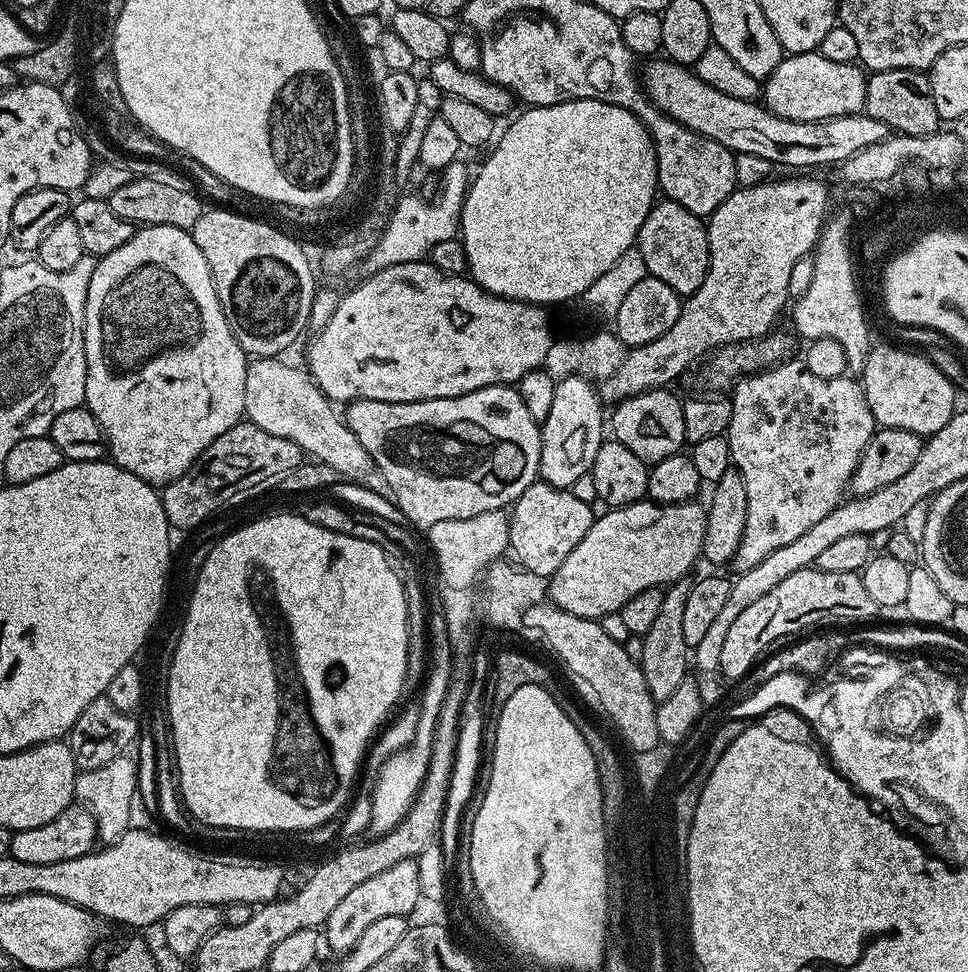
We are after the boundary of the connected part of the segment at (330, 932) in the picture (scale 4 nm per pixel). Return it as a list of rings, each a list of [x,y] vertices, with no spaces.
[[[403,860],[390,866],[390,870],[382,870],[382,874],[374,874],[374,878],[350,890],[350,894],[346,894],[342,903],[331,912],[322,929],[327,951],[329,948],[332,952],[343,954],[354,950],[362,934],[366,934],[366,929],[373,922],[378,922],[378,918],[409,917],[419,896],[419,866],[416,860]]]

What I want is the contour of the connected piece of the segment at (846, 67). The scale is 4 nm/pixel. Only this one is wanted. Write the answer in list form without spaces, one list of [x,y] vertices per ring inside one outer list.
[[[820,51],[785,55],[782,62],[762,84],[762,103],[769,112],[778,118],[786,118],[790,122],[818,122],[826,118],[839,116],[858,116],[864,112],[866,102],[866,86],[868,76],[859,63],[830,62],[830,58],[822,58]]]

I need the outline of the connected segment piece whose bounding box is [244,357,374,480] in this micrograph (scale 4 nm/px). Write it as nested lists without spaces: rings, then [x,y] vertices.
[[[255,357],[248,363],[246,374],[246,394],[244,395],[245,417],[262,430],[277,435],[278,438],[290,438],[305,455],[312,457],[321,464],[331,466],[346,480],[363,479],[369,470],[373,469],[372,459],[366,453],[358,438],[349,430],[345,419],[334,410],[333,401],[316,385],[316,381],[303,368],[296,368],[275,357]]]

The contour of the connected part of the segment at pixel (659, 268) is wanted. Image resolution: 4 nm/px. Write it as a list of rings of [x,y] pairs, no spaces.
[[[667,198],[653,203],[646,222],[642,222],[642,230],[636,235],[635,247],[640,249],[649,276],[666,282],[681,298],[693,296],[698,286],[702,286],[710,262],[708,229],[705,221],[690,214],[686,206],[678,206],[678,202]]]

